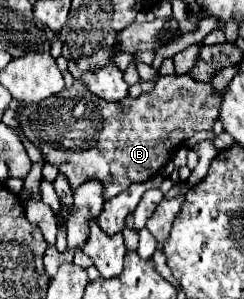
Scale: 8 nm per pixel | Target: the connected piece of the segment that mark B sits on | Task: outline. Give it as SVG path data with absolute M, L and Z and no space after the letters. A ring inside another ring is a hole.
M188 74L160 76L156 86L152 88L152 92L146 92L146 94L142 92L138 98L126 98L122 102L106 102L106 100L90 94L90 90L86 90L86 86L82 82L74 80L72 88L64 88L62 94L54 94L52 98L42 100L42 106L18 106L16 130L22 132L26 136L26 140L30 140L34 146L40 148L42 156L50 164L54 164L62 176L66 176L72 190L76 190L84 182L98 180L104 186L104 200L110 200L116 194L120 194L122 190L126 190L130 184L146 182L146 180L154 178L172 160L176 148L180 148L196 132L212 130L212 126L218 118L218 110L220 110L224 92L226 92L226 88L216 92L210 82L198 82L198 80L190 78ZM58 110L74 110L74 112L64 114L64 118L60 118L60 122L58 122Z

